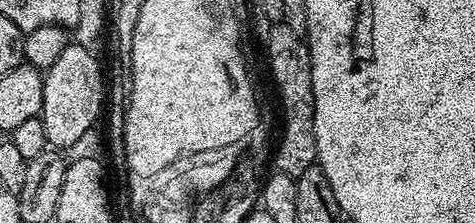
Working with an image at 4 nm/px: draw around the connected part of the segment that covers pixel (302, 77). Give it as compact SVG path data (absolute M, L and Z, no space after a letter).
M283 23L268 26L269 38L265 41L265 53L269 56L269 73L273 76L273 85L277 88L277 97L281 100L281 113L285 116L285 126L281 129L281 142L277 145L277 154L273 161L276 172L296 178L303 171L314 168L317 160L315 143L315 99L311 83L311 55L306 38L291 31Z

